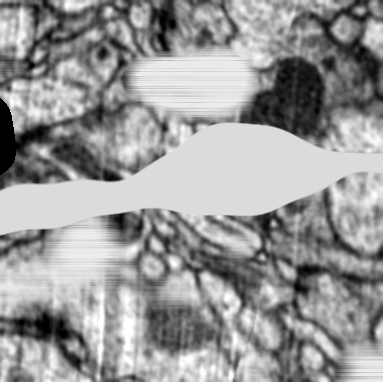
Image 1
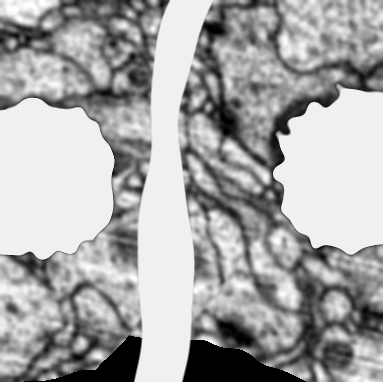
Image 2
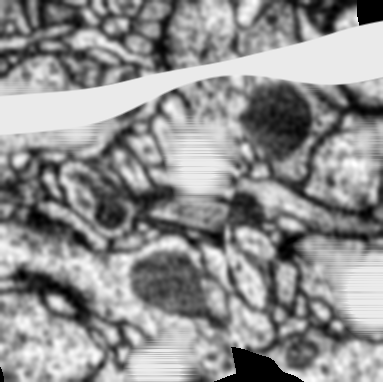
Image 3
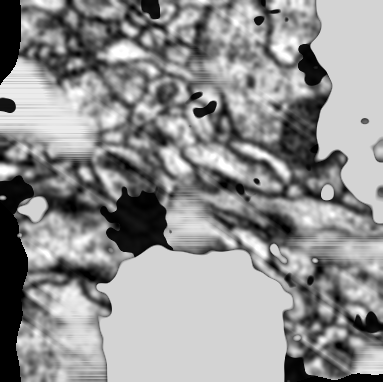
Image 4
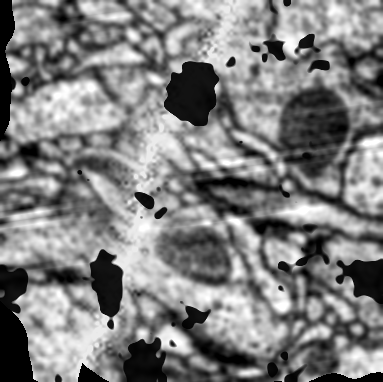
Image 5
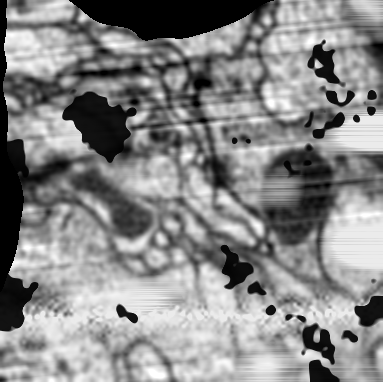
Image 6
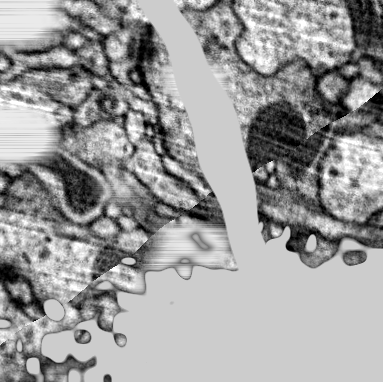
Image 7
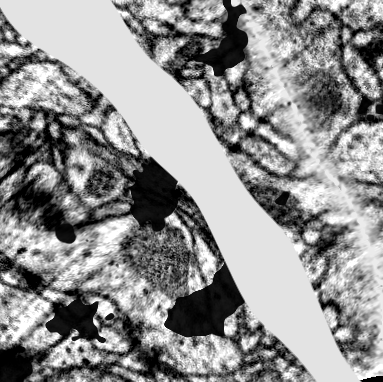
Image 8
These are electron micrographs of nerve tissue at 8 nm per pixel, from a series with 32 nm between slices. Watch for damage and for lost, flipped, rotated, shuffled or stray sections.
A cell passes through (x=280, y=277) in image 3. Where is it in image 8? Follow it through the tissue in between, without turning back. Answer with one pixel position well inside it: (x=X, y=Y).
(x=312, y=267)

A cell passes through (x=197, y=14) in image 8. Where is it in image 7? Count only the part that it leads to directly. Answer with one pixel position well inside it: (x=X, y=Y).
(x=120, y=70)

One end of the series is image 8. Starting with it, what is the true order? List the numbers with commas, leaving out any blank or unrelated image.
8, 3, 4, 5, 7, 1, 6, 2

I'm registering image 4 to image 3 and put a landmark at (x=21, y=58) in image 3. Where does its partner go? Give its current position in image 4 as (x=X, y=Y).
(x=59, y=77)

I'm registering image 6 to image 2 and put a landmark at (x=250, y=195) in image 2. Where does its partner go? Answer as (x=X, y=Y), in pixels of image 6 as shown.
(x=245, y=248)

